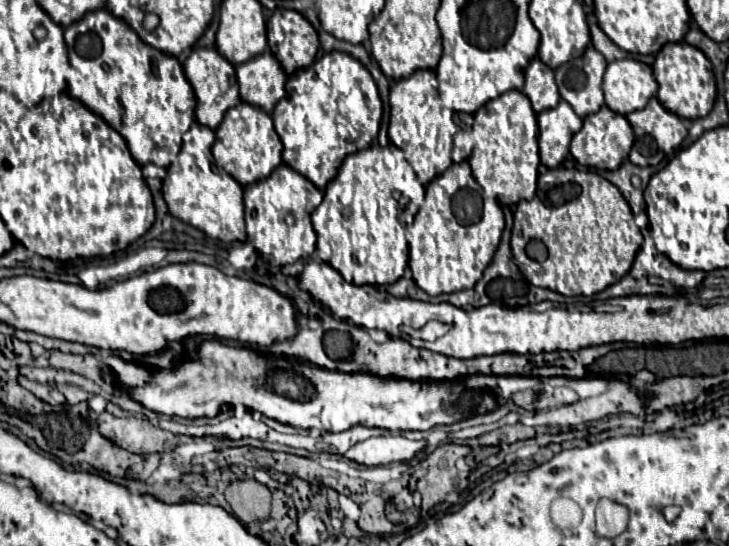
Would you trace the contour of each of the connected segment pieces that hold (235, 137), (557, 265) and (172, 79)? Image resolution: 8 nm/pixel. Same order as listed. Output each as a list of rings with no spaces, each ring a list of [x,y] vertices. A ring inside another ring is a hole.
[[[241,102],[225,112],[223,122],[215,130],[215,144],[213,144],[213,156],[215,162],[223,166],[225,172],[229,172],[239,184],[251,184],[261,178],[267,178],[279,164],[281,164],[281,150],[283,144],[273,128],[273,120],[269,114],[265,114],[257,106],[249,106],[247,102]]]
[[[565,168],[547,170],[539,178],[553,178],[553,186],[549,184],[547,188],[541,188],[541,194],[537,194],[541,200],[537,196],[529,201],[522,200],[514,211],[510,247],[513,246],[513,260],[519,266],[519,272],[531,284],[557,290],[563,296],[573,296],[573,294],[591,296],[611,286],[617,278],[625,276],[633,264],[637,250],[643,244],[643,236],[635,226],[633,212],[625,202],[623,194],[617,190],[617,186],[613,186],[609,180],[605,180],[595,172],[579,172]],[[533,239],[541,240],[547,246],[549,250],[547,262],[535,264],[535,260],[527,258],[525,247]]]
[[[109,10],[89,12],[79,22],[63,28],[63,42],[65,56],[55,58],[49,66],[59,92],[71,94],[73,98],[89,106],[89,110],[99,114],[105,122],[109,122],[109,126],[113,126],[127,140],[127,146],[136,162],[153,162],[167,168],[169,162],[173,162],[173,158],[179,154],[183,130],[187,130],[195,120],[195,94],[183,74],[179,60],[145,44],[127,22],[115,18]]]

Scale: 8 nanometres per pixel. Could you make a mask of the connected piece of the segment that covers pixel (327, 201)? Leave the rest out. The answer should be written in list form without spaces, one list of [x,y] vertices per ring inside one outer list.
[[[371,144],[351,154],[341,164],[337,178],[327,184],[321,206],[311,214],[317,235],[316,256],[329,262],[347,282],[357,286],[397,282],[409,264],[407,228],[415,222],[421,206],[439,210],[445,218],[451,218],[454,216],[451,197],[459,188],[470,183],[470,188],[481,194],[482,188],[474,181],[467,160],[453,163],[443,174],[423,186],[405,154],[394,144],[387,148]]]

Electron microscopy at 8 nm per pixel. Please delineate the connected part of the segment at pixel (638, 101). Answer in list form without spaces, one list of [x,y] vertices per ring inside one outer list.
[[[633,58],[615,60],[607,66],[603,76],[605,104],[617,114],[641,110],[649,98],[657,94],[657,82],[651,66],[643,66]]]

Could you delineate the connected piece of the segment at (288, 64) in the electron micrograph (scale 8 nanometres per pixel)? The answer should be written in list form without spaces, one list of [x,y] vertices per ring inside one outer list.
[[[277,8],[269,18],[267,40],[287,74],[313,64],[319,50],[319,38],[309,20],[297,10],[287,8]]]

